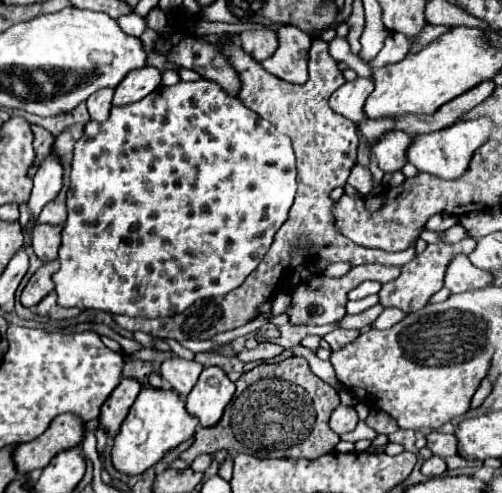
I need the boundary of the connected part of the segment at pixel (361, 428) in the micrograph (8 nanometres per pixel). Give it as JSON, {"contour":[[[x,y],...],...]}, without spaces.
{"contour":[[[359,421],[354,431],[340,435],[341,440],[355,443],[361,439],[373,441],[378,433],[370,428],[365,421]]]}

